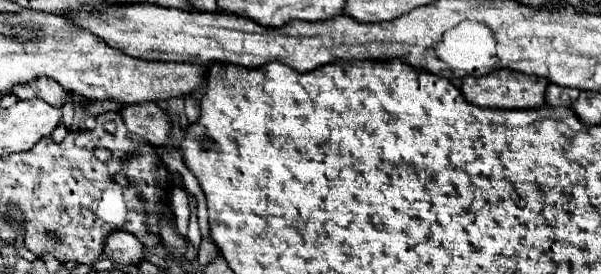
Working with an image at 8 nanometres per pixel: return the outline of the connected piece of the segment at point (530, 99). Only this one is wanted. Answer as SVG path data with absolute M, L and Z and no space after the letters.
M501 69L497 73L489 73L483 77L465 77L461 91L473 105L479 107L501 107L501 109L529 109L545 105L547 81L527 77L525 73L511 73L511 69Z

